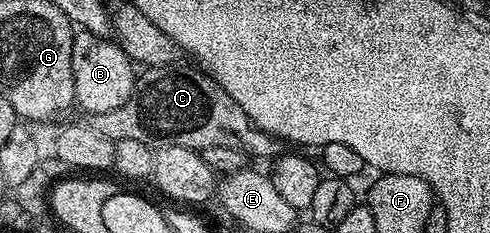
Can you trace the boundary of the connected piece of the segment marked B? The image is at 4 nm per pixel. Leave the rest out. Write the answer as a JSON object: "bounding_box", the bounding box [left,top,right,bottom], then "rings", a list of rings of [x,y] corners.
{"bounding_box":[72,30,136,116],"rings":[[[79,30],[72,41],[72,81],[74,82],[74,102],[86,110],[87,116],[100,113],[112,113],[112,109],[120,109],[124,101],[135,98],[136,67],[117,41],[110,37],[96,37],[92,33]]]}

